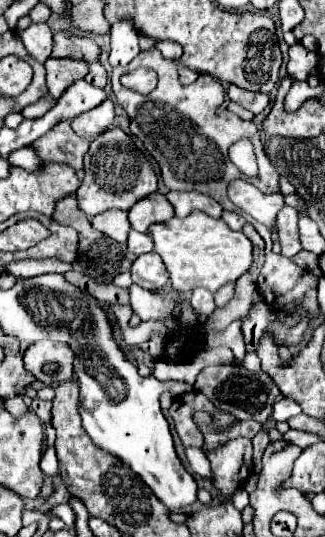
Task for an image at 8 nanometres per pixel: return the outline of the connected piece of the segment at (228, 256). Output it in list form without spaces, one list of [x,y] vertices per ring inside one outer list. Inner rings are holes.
[[[193,211],[185,219],[173,217],[165,223],[149,227],[149,235],[155,241],[155,253],[161,255],[175,291],[193,291],[203,287],[211,293],[227,283],[237,281],[251,267],[251,241],[241,233],[227,227],[223,219],[213,219],[201,211]]]

